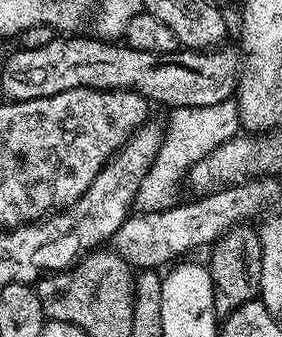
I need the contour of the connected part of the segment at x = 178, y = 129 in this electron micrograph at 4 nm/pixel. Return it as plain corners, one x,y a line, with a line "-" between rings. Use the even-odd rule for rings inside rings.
232,99
205,107
178,107
169,115
172,116
164,127
164,140
158,149
158,157
154,157
154,165
150,165
136,194
135,206
141,212
161,211
165,205
171,204
189,169
215,147
235,137
242,127
240,109

